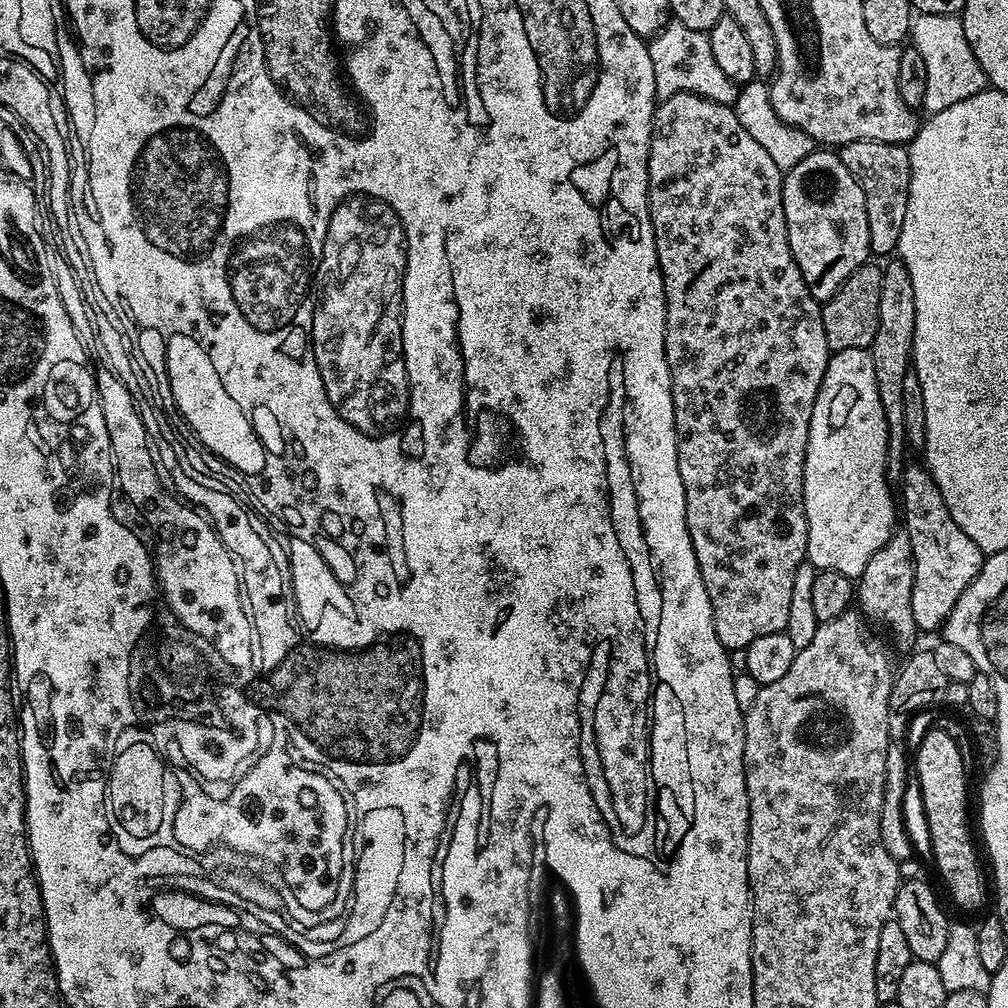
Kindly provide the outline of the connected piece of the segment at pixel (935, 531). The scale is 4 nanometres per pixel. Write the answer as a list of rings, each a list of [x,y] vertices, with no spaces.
[[[905,463],[904,474],[898,481],[898,500],[902,505],[902,527],[910,534],[912,547],[912,565],[914,566],[914,586],[910,606],[914,610],[914,622],[921,633],[943,629],[944,619],[954,610],[954,602],[962,598],[962,590],[970,586],[970,582],[980,573],[986,554],[975,542],[972,541],[950,518],[950,510],[946,510],[946,498],[942,498],[942,490],[938,490],[938,482],[928,473],[923,463]]]

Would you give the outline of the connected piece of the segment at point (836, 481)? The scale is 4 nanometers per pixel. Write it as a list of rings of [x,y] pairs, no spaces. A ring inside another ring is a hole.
[[[866,348],[832,352],[828,358],[826,374],[822,378],[822,386],[818,390],[818,398],[814,402],[814,410],[810,418],[808,449],[804,459],[804,513],[808,523],[807,563],[813,564],[817,570],[834,570],[853,578],[859,578],[862,570],[866,570],[866,562],[870,562],[870,558],[874,554],[878,554],[878,550],[882,550],[882,546],[886,546],[886,542],[890,539],[898,524],[898,504],[894,499],[893,489],[891,492],[888,487],[890,487],[888,478],[888,423],[884,417],[882,402],[878,398],[878,382],[874,374],[872,353]]]

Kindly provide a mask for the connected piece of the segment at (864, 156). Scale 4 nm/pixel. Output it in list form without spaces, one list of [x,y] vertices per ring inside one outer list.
[[[859,140],[839,145],[838,155],[842,166],[854,174],[854,182],[862,186],[862,194],[866,196],[869,253],[873,257],[891,257],[900,246],[902,222],[906,222],[906,206],[910,198],[910,158],[907,147],[877,140]]]

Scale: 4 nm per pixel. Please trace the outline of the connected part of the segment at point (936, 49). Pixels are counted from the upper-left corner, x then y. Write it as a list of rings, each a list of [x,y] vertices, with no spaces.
[[[917,15],[912,21],[910,44],[918,50],[922,63],[926,66],[925,113],[946,110],[946,106],[954,106],[954,102],[962,102],[962,98],[974,98],[974,94],[989,87],[978,58],[974,58],[974,50],[970,50],[970,42],[966,42],[964,22],[959,15]]]

